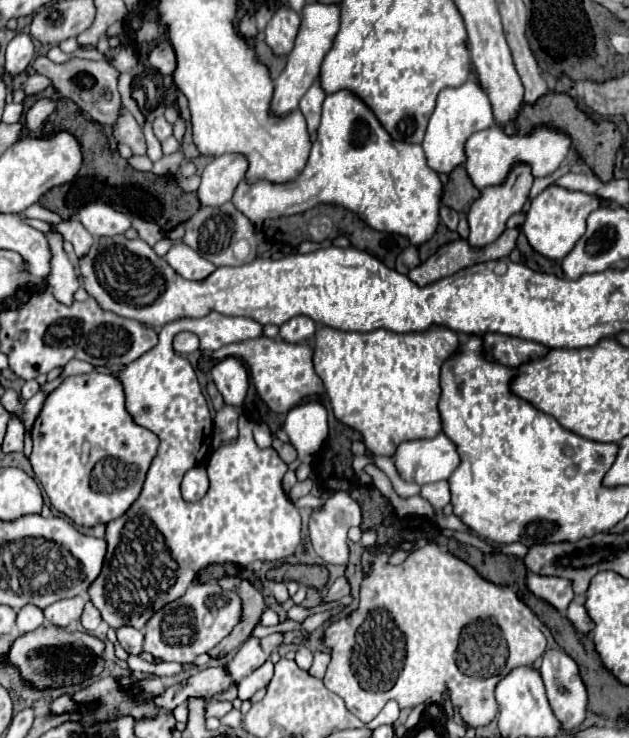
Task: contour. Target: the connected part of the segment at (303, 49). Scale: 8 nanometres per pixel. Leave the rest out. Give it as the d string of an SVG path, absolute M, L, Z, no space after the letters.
M311 3L311 5L303 7L301 15L303 15L301 29L299 29L299 35L297 35L295 47L293 47L293 51L287 57L287 67L273 81L273 85L275 85L273 99L271 99L271 115L273 117L285 117L285 115L293 113L299 107L301 97L305 95L305 91L311 87L311 83L319 75L321 61L323 61L325 53L331 49L333 37L339 31L339 7L337 5Z

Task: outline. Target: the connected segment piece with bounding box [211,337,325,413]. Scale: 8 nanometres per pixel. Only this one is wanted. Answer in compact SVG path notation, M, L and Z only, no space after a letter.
M257 337L257 339L225 345L217 351L213 351L211 357L213 359L225 359L225 357L243 359L249 367L257 395L275 413L287 413L305 399L317 399L317 397L323 399L325 397L325 387L313 369L313 349L309 347L309 343L287 343L283 339Z

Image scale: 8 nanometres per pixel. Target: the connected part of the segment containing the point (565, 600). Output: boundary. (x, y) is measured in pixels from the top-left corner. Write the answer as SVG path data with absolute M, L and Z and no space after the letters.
M527 573L527 587L533 595L545 599L561 613L567 609L567 605L575 597L571 583L567 579L561 579L561 577L545 577L545 575Z

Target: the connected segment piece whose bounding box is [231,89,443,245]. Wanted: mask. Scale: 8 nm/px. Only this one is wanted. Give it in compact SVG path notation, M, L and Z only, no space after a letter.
M341 89L331 93L323 101L321 125L317 129L317 141L311 147L307 165L299 173L297 179L289 183L269 183L267 179L259 179L257 183L247 183L245 179L239 183L233 195L233 205L249 217L249 221L259 229L269 217L283 217L303 213L319 203L335 203L357 213L369 227L385 233L399 233L411 239L413 245L421 245L433 237L439 225L439 199L441 199L443 183L437 173L427 165L425 153L421 145L413 143L395 143L385 127L379 123L375 113L351 91Z

